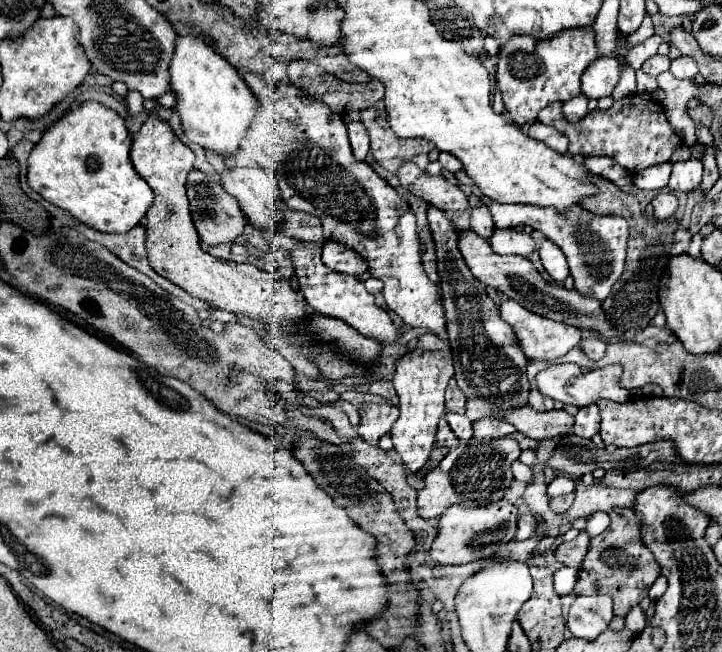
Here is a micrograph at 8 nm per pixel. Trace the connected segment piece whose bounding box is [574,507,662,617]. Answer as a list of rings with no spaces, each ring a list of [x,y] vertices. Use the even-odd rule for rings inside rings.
[[[618,509],[610,511],[610,527],[600,533],[598,537],[592,539],[588,555],[582,563],[582,571],[580,571],[580,579],[574,587],[576,595],[598,595],[600,591],[604,591],[604,595],[610,595],[614,599],[614,607],[616,607],[616,615],[626,615],[634,605],[640,603],[640,599],[644,595],[648,595],[648,589],[652,587],[652,583],[660,577],[660,565],[656,561],[656,557],[652,555],[652,551],[642,543],[642,535],[640,535],[640,517],[632,511],[632,509]]]

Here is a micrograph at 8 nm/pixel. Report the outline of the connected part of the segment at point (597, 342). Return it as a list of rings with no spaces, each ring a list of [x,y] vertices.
[[[582,339],[580,347],[590,359],[600,359],[604,357],[604,351],[606,351],[606,343],[602,339]]]

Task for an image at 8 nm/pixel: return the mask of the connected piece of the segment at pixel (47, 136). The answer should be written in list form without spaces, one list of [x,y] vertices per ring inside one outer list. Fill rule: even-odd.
[[[86,101],[76,111],[68,111],[58,123],[54,123],[44,133],[42,141],[32,149],[28,159],[28,183],[48,203],[68,211],[74,219],[88,225],[90,229],[102,233],[126,233],[140,223],[154,199],[152,189],[130,163],[130,145],[132,135],[126,129],[124,119],[106,105]]]

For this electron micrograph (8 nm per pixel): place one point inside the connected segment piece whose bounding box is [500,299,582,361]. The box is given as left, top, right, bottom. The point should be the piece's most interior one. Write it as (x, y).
(544, 339)

